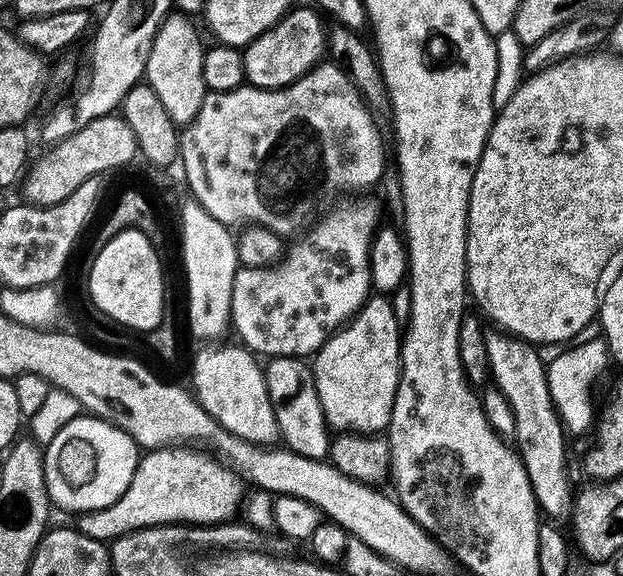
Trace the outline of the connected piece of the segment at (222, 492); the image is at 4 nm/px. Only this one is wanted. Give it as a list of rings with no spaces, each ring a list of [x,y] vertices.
[[[198,447],[156,448],[140,459],[128,489],[119,500],[99,511],[78,513],[77,530],[89,538],[110,542],[134,528],[149,528],[153,524],[221,524],[240,511],[245,500],[243,488],[244,481],[234,468],[228,468],[222,460]]]

